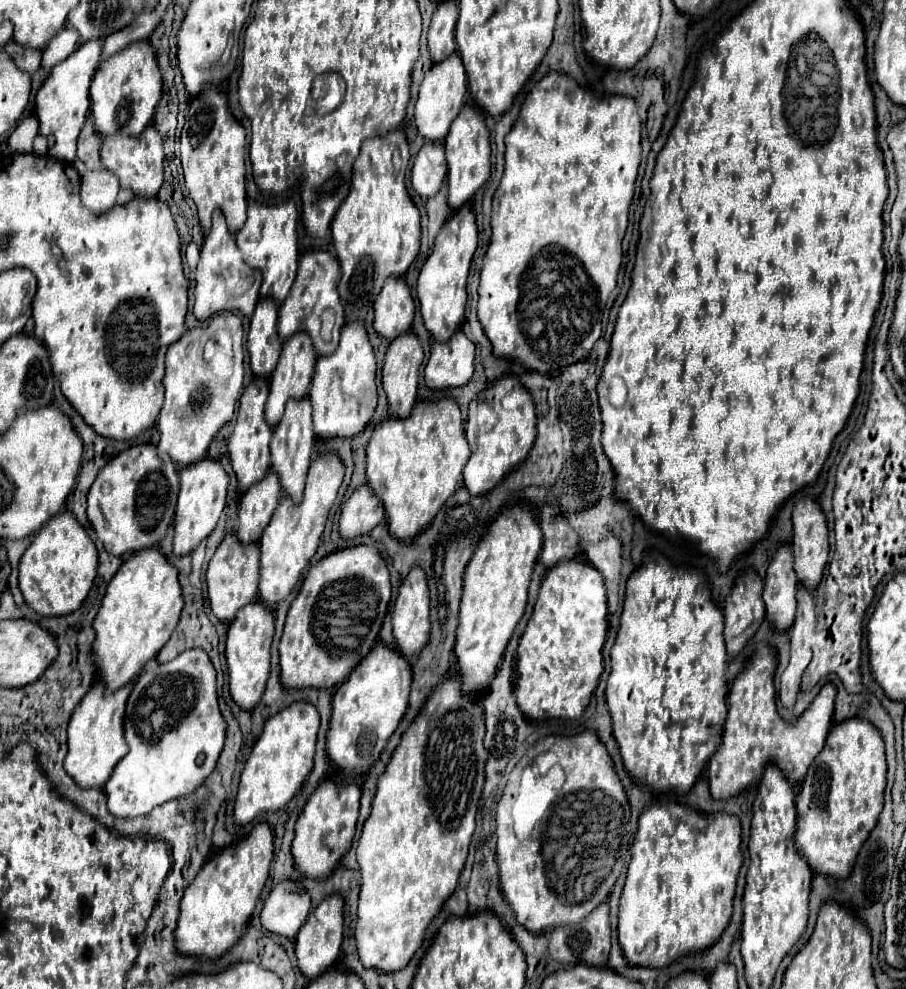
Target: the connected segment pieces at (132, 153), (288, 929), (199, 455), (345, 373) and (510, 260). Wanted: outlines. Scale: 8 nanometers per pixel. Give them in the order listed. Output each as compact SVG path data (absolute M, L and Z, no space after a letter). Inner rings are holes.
M153 125L139 137L103 137L101 163L119 177L123 189L131 189L139 197L155 197L163 185L163 139Z
M285 879L273 887L261 911L261 923L267 931L285 939L295 939L311 909L309 893L297 883Z
M235 315L235 321L221 321L219 325L187 331L177 343L173 343L165 359L163 385L165 405L157 421L157 431L161 435L157 447L161 453L169 455L179 467L187 467L195 461L201 461L207 455L211 439L235 413L235 405L243 389L243 327L239 317Z
M355 321L345 325L341 329L339 347L331 355L317 359L315 375L309 389L309 401L313 405L313 429L319 439L343 437L353 441L365 431L377 407L375 369L375 353L369 345L363 323Z
M563 73L545 75L527 95L519 119L513 125L511 133L505 137L505 173L499 183L497 193L493 195L493 213L491 213L491 245L485 253L481 267L479 283L479 321L485 329L487 339L491 341L495 357L509 357L521 361L529 371L541 375L559 375L567 365L575 365L589 357L593 345L601 337L601 319L609 293L617 287L617 275L621 267L621 241L629 223L629 205L633 199L637 169L641 165L641 121L637 113L637 103L631 97L613 95L609 99L599 99L585 89L581 89L571 77ZM557 249L569 255L557 255Z

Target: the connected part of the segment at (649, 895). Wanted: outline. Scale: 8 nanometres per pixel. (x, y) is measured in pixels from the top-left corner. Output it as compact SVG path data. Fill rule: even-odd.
M671 801L655 803L643 811L639 817L639 831L631 847L631 863L619 905L617 933L627 963L635 967L663 969L681 955L701 953L719 941L733 915L737 875L743 863L739 845L741 827L739 819L733 815L703 815L691 807Z

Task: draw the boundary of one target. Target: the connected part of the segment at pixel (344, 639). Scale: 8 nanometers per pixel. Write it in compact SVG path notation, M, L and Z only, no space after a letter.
M359 545L335 551L323 557L319 563L311 565L299 595L291 603L279 643L281 683L285 691L305 689L305 687L329 689L343 683L349 677L351 669L355 669L355 665L377 645L389 599L391 599L389 569L373 545Z

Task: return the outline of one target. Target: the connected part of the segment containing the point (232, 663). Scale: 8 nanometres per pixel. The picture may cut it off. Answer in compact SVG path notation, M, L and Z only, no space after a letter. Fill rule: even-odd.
M261 601L251 603L243 609L239 609L235 621L229 625L227 631L227 669L229 669L229 687L231 687L231 697L233 701L245 709L251 711L263 697L267 679L269 679L269 649L273 641L273 629L275 629L275 619L267 607L263 607Z

